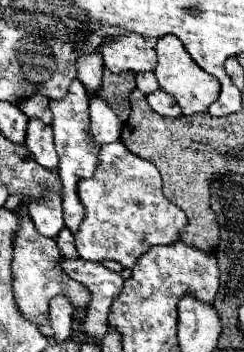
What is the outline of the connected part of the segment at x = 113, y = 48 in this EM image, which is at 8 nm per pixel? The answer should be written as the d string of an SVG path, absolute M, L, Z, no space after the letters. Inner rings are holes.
M122 35L120 39L106 39L100 45L100 53L104 57L104 67L112 73L122 71L154 71L156 67L156 51L148 47L142 35Z

